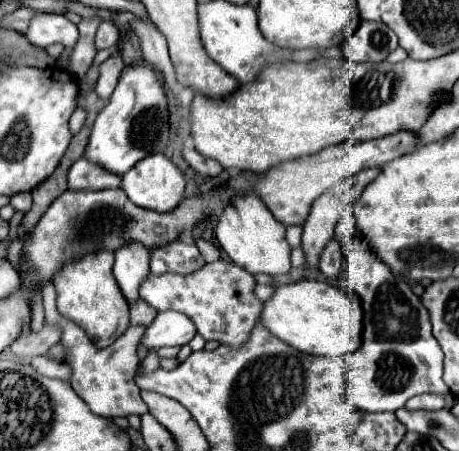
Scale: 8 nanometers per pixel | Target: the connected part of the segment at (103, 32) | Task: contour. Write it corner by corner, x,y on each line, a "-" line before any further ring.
103,22
103,24
99,26
97,38
95,38
97,50
103,50
103,48
111,48
111,46
115,46
115,44
117,44
115,34
117,34
117,40
119,40
119,30
115,30
115,26
113,26
111,22

